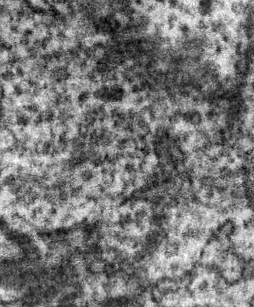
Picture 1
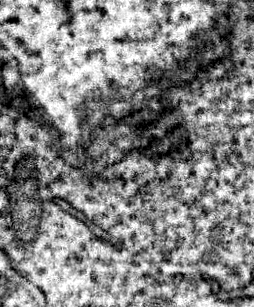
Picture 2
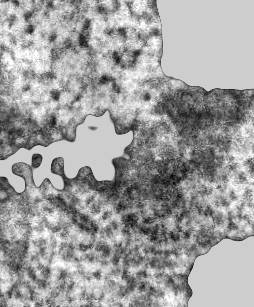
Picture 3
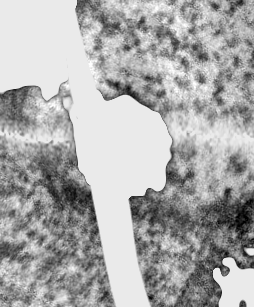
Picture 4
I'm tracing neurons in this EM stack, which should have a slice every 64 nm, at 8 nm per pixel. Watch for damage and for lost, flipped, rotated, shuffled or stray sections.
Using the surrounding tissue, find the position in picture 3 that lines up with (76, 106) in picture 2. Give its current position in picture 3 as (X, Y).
(68, 103)

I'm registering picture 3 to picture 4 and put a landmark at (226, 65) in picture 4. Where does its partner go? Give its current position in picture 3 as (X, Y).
(96, 31)

